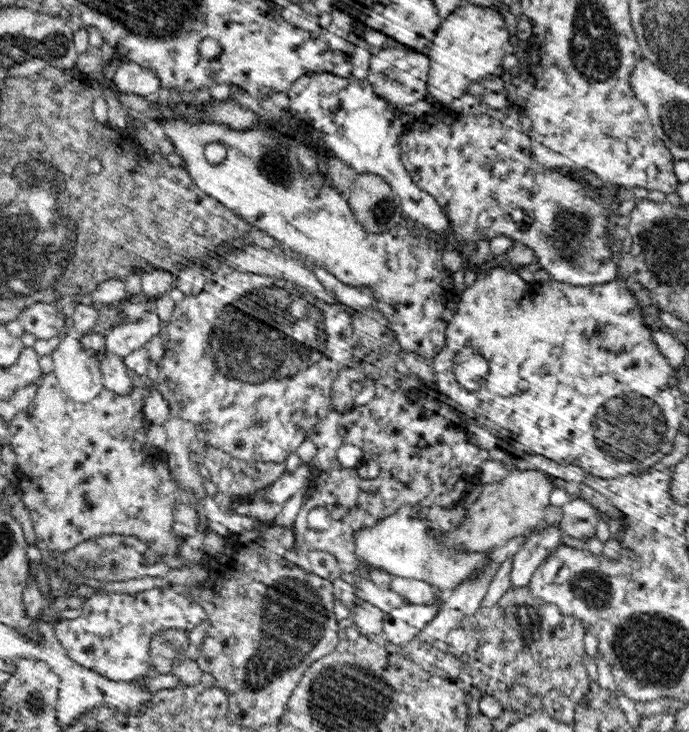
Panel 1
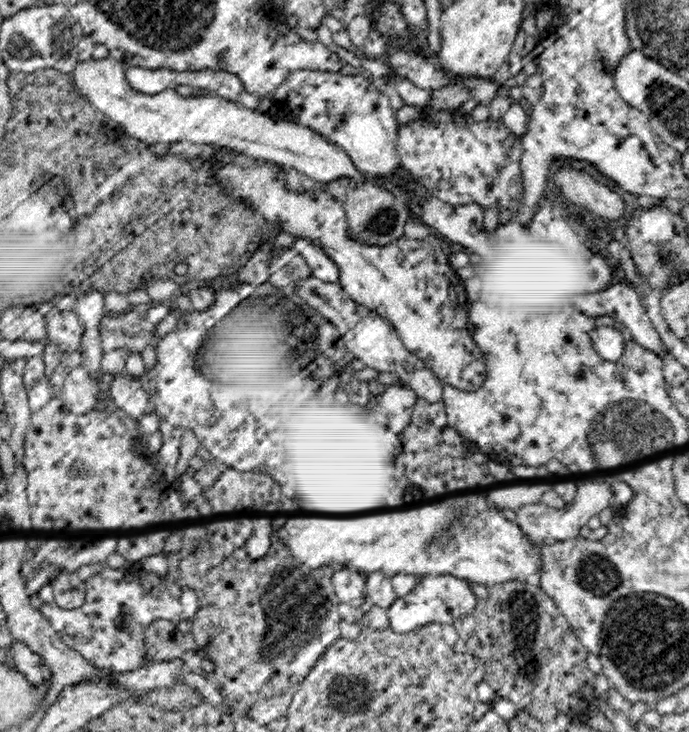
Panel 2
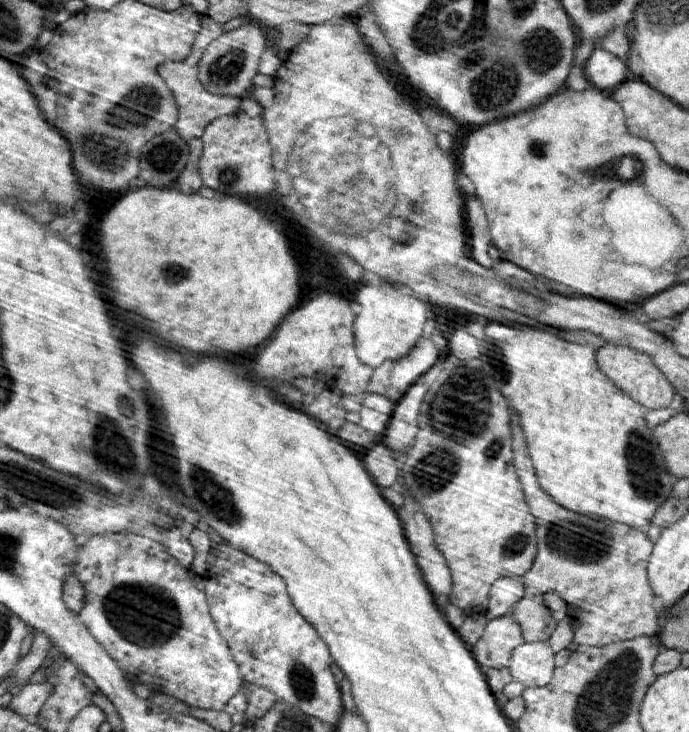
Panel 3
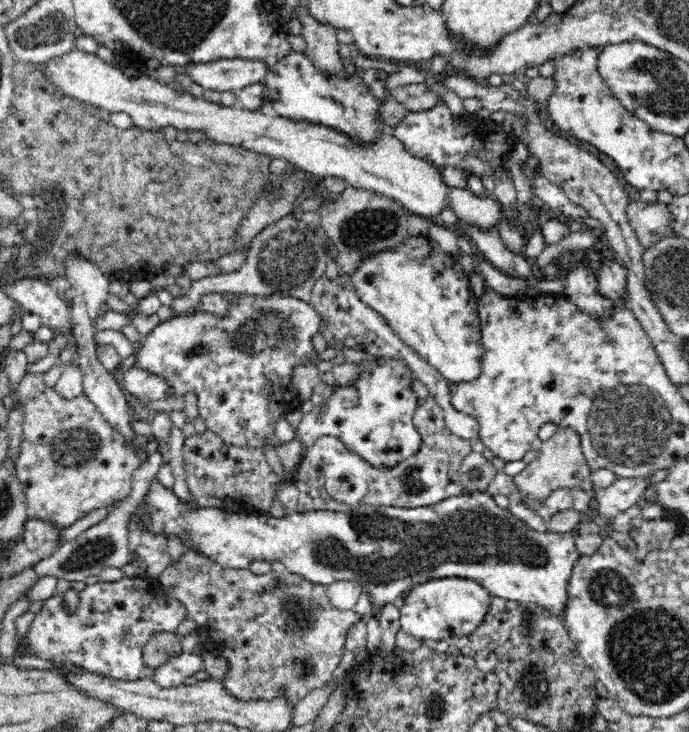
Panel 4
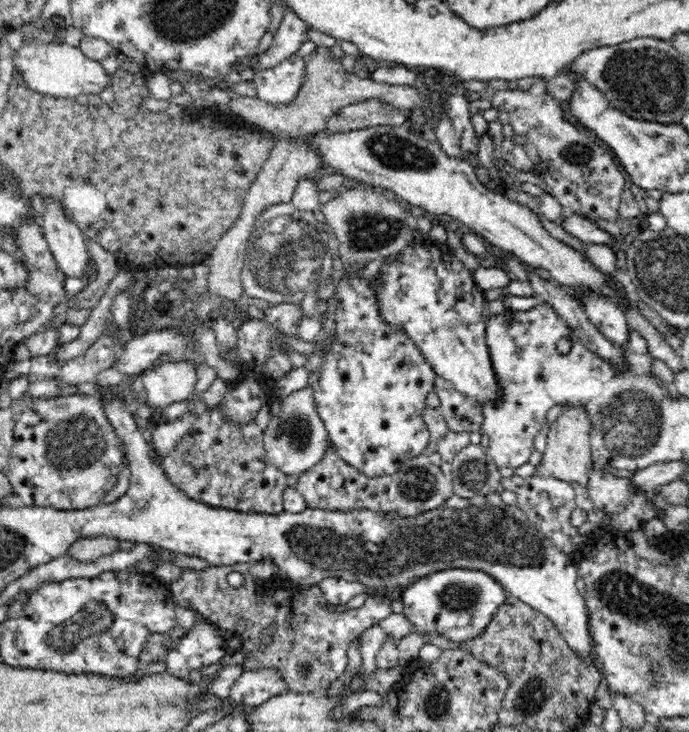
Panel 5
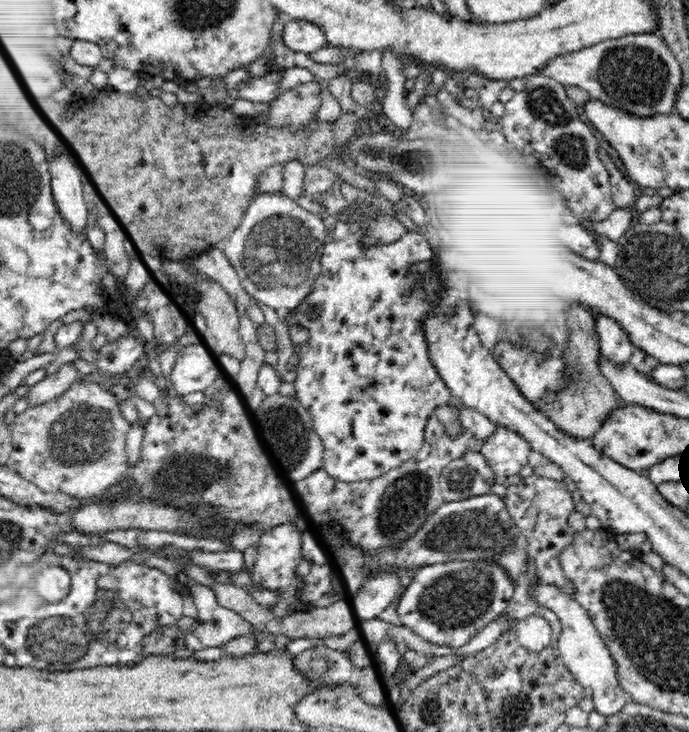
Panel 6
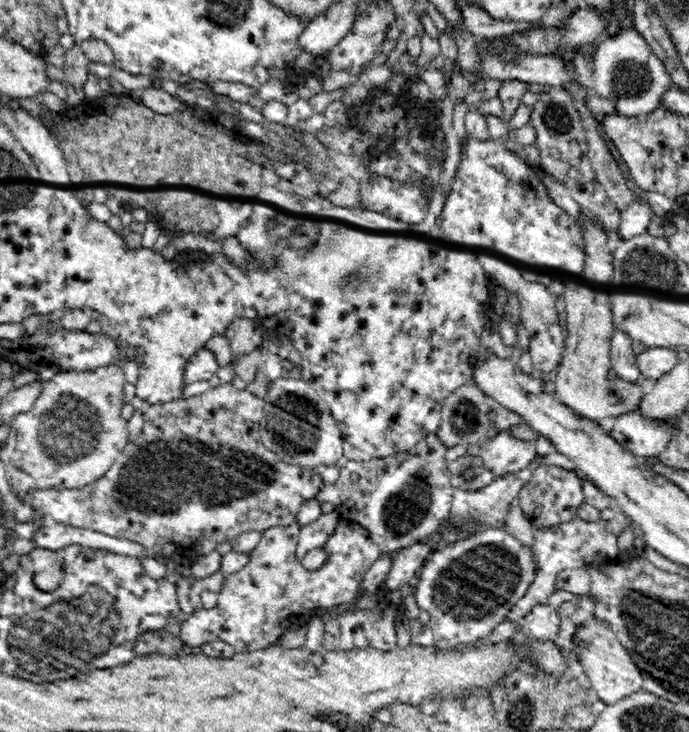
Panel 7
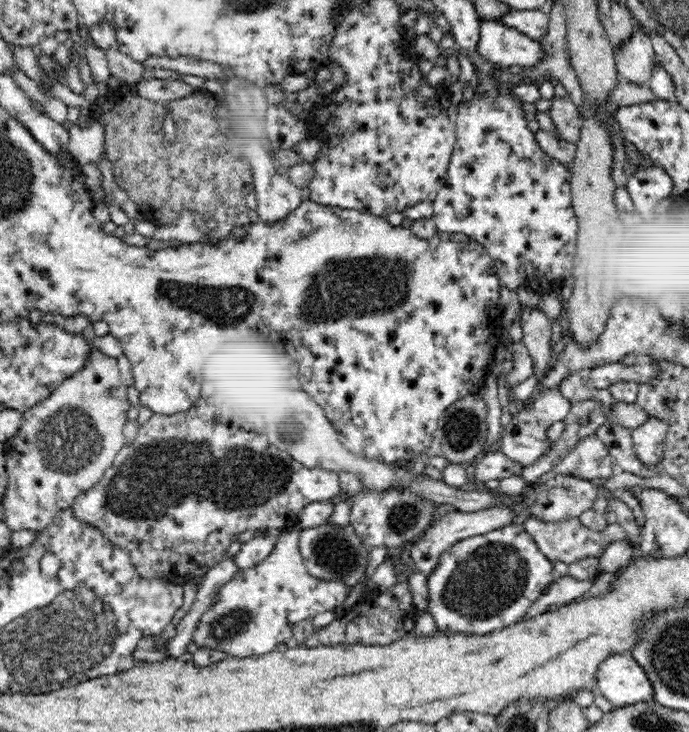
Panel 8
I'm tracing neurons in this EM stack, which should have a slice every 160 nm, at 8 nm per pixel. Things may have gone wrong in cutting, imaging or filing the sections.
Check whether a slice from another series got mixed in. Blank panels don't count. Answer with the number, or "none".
3

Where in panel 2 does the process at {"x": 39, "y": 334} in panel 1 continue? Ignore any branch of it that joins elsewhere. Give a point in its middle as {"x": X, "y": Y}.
{"x": 19, "y": 323}

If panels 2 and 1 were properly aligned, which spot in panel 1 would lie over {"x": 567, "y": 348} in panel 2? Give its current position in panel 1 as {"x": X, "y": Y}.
{"x": 565, "y": 337}

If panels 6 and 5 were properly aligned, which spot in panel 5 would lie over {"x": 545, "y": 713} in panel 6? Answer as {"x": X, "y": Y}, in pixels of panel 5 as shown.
{"x": 554, "y": 708}

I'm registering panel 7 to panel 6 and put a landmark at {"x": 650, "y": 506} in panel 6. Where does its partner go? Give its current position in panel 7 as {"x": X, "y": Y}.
{"x": 655, "y": 497}

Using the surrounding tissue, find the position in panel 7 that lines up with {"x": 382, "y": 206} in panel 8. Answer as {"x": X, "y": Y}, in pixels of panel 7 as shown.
{"x": 380, "y": 221}

